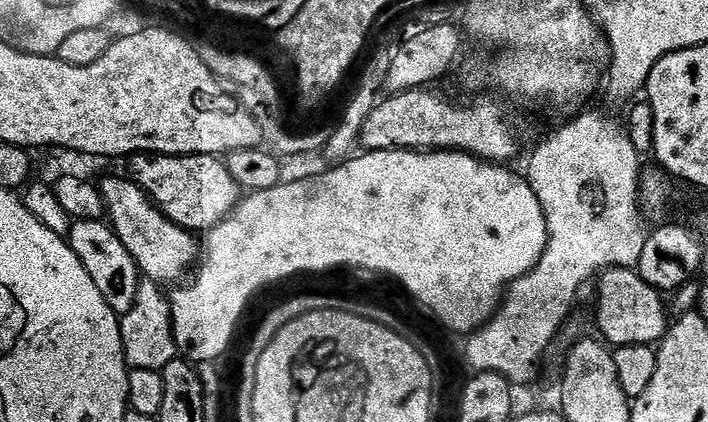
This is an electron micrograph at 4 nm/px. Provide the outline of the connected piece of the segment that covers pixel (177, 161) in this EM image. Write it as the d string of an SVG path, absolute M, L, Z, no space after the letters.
M136 154L130 163L132 183L151 198L167 220L193 234L207 233L215 224L221 224L242 199L242 189L230 178L227 165L215 156Z

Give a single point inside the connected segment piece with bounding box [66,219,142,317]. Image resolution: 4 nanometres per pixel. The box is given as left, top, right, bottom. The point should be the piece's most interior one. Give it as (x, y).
(112, 268)

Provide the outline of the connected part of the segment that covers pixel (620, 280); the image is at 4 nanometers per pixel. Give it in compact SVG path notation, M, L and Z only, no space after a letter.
M605 268L603 272L599 273L599 280L600 285L596 288L596 324L600 327L601 334L599 333L599 335L609 345L616 348L631 344L655 345L663 340L664 333L670 327L670 316L664 313L665 297L657 292L654 286L644 282L639 273L631 268Z

